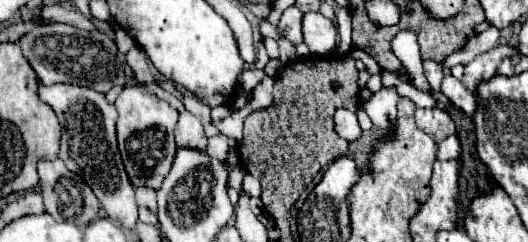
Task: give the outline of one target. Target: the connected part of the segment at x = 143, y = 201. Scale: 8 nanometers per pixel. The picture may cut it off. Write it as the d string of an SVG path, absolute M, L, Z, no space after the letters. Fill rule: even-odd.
M142 185L142 189L136 189L136 201L140 207L148 207L156 211L156 191L154 189L146 189Z

